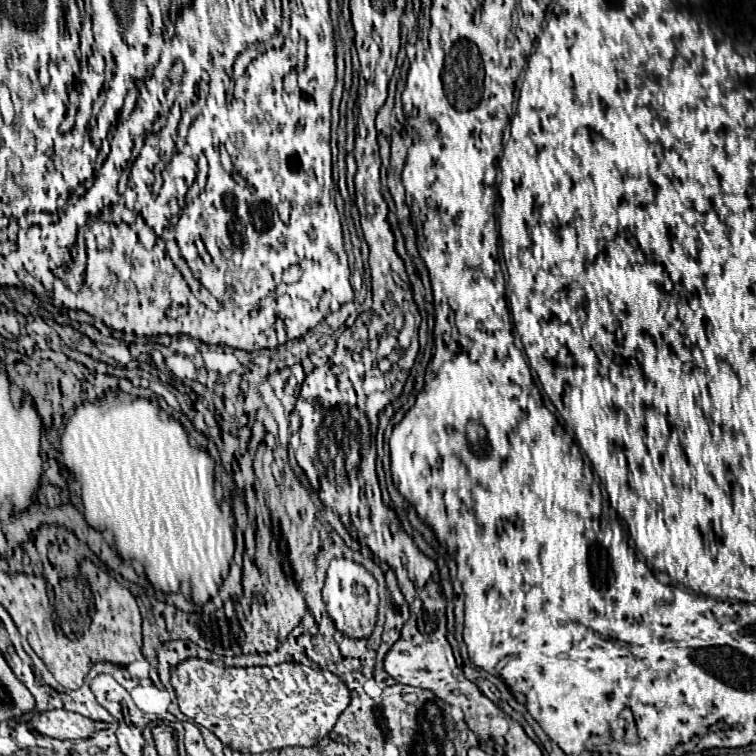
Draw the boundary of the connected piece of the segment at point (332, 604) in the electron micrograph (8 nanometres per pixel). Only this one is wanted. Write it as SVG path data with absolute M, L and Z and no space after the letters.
M338 557L332 559L328 567L326 585L322 589L322 597L328 609L330 619L336 623L336 627L348 635L348 637L368 637L376 625L376 613L378 613L378 583L370 571L366 571L360 563Z

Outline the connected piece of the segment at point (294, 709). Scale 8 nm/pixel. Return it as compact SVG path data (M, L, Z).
M188 659L172 671L172 685L178 695L180 711L194 723L210 729L224 745L242 753L262 753L282 747L310 747L332 731L340 713L350 705L350 691L340 677L326 669L312 669L300 663L276 667L224 667L202 659Z

